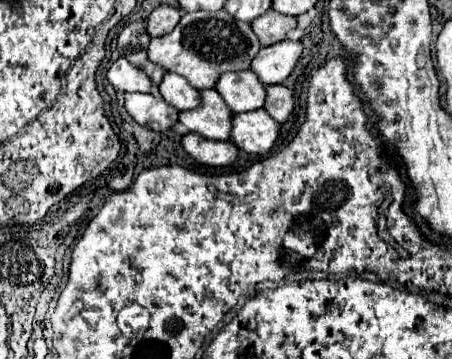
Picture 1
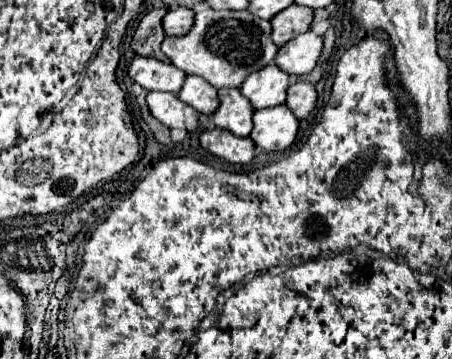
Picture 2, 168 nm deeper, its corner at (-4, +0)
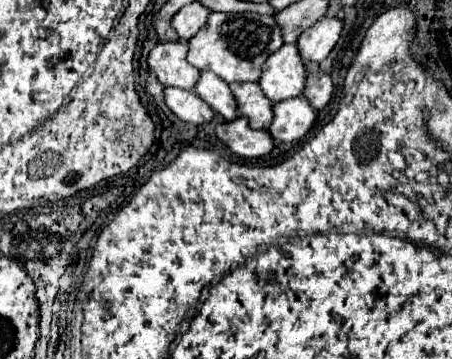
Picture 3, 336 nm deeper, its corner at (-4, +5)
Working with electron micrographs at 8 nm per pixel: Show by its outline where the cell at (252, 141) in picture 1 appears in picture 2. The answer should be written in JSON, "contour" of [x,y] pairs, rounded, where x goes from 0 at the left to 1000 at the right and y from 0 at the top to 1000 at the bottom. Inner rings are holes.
{"contour":[[[608,295],[608,301],[569,306],[560,318],[560,362],[551,384],[564,396],[569,412],[586,423],[613,423],[648,401],[657,362],[662,362],[662,340],[639,312],[639,301]]]}

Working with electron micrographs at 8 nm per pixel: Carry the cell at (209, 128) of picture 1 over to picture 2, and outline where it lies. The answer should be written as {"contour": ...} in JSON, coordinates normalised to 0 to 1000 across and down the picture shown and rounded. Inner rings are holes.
{"contour":[[[493,245],[485,251],[485,301],[467,318],[467,345],[515,368],[515,379],[551,379],[560,357],[555,318],[551,279],[524,245]]]}

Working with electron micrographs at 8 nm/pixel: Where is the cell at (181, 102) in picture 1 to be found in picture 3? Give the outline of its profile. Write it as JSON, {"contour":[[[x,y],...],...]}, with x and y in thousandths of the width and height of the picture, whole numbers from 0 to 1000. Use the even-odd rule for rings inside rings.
{"contour":[[[467,198],[445,203],[445,220],[440,220],[431,253],[440,259],[440,270],[449,281],[458,281],[502,337],[515,337],[529,326],[524,281],[520,281],[520,265],[511,259],[507,237],[498,226],[489,226],[480,209],[471,209]]]}

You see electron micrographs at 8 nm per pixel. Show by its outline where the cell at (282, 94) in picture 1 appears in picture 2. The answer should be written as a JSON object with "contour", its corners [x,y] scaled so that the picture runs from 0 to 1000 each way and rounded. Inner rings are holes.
{"contour":[[[657,228],[635,245],[635,284],[631,295],[666,334],[697,301],[701,256],[697,240],[684,228]]]}

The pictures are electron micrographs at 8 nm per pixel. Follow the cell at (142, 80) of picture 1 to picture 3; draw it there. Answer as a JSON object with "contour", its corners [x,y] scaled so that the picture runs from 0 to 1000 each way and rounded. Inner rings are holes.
{"contour":[[[409,114],[352,120],[330,148],[330,187],[365,242],[400,242],[427,253],[440,220],[440,192],[414,170],[418,125]]]}

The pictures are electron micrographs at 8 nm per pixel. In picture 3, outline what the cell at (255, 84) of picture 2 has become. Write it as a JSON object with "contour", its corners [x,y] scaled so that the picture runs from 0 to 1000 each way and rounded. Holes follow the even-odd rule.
{"contour":[[[631,120],[617,142],[591,159],[573,237],[604,287],[662,270],[670,259],[675,181],[653,120]]]}

